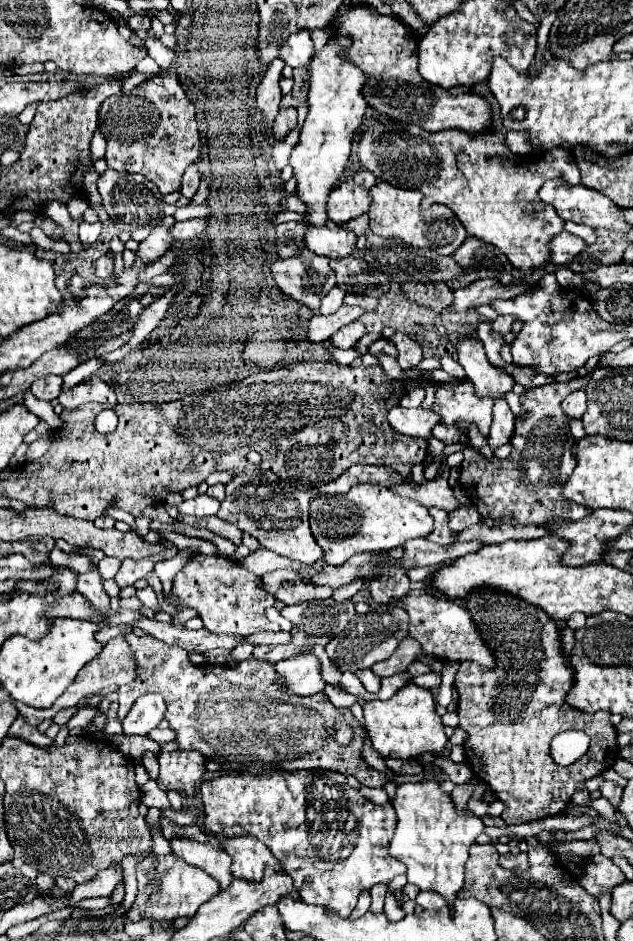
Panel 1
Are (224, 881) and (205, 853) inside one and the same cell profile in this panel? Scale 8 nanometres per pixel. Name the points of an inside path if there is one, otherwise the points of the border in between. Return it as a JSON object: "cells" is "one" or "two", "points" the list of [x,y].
{"cells":"one","points":[[214,868]]}

